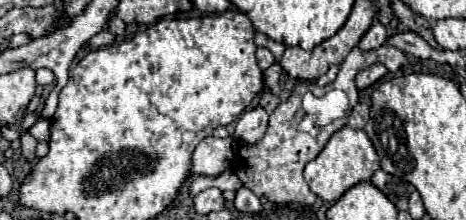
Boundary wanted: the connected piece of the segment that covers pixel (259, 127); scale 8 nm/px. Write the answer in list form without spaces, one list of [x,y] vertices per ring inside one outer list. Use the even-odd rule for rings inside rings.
[[[262,107],[246,109],[236,125],[236,139],[240,143],[256,143],[264,137],[268,127],[268,113]]]

